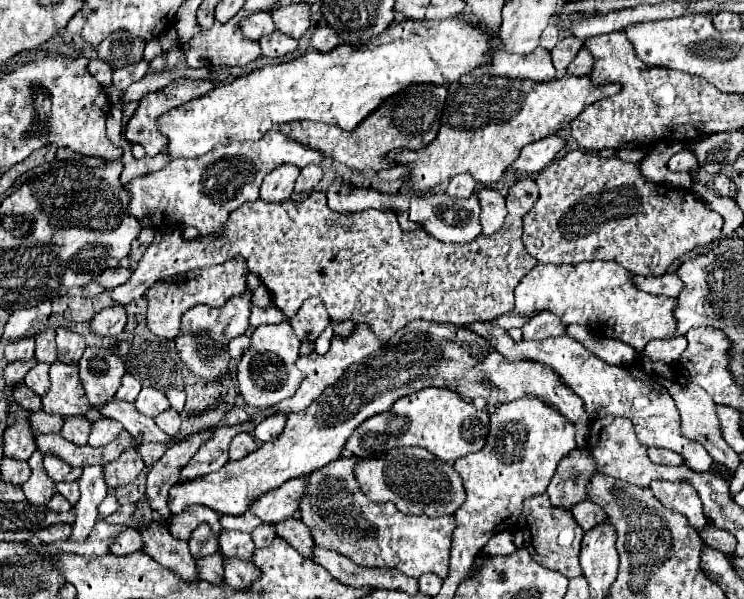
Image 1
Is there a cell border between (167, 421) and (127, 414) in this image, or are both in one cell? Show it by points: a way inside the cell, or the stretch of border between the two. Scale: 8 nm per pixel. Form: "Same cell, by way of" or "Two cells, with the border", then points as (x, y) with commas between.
Two cells, with the border (154, 419), (154, 422), (156, 422), (158, 428), (160, 428), (162, 432), (165, 432), (168, 436), (171, 437), (178, 437)

